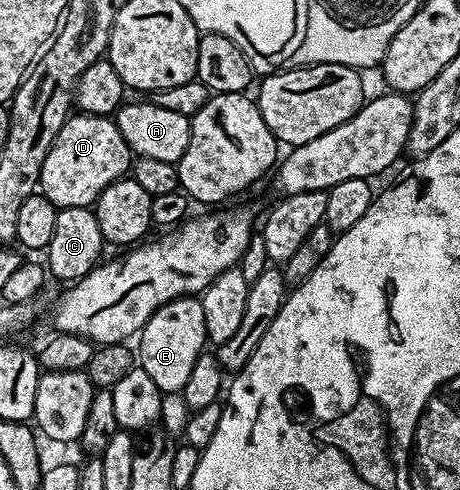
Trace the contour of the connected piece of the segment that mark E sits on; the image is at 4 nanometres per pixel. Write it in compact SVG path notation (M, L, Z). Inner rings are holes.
M200 297L176 298L163 304L163 308L155 311L151 320L147 320L141 329L139 341L141 343L135 346L139 369L147 372L151 380L155 380L162 395L184 391L187 380L191 377L191 368L195 368L195 360L199 360L207 346Z

